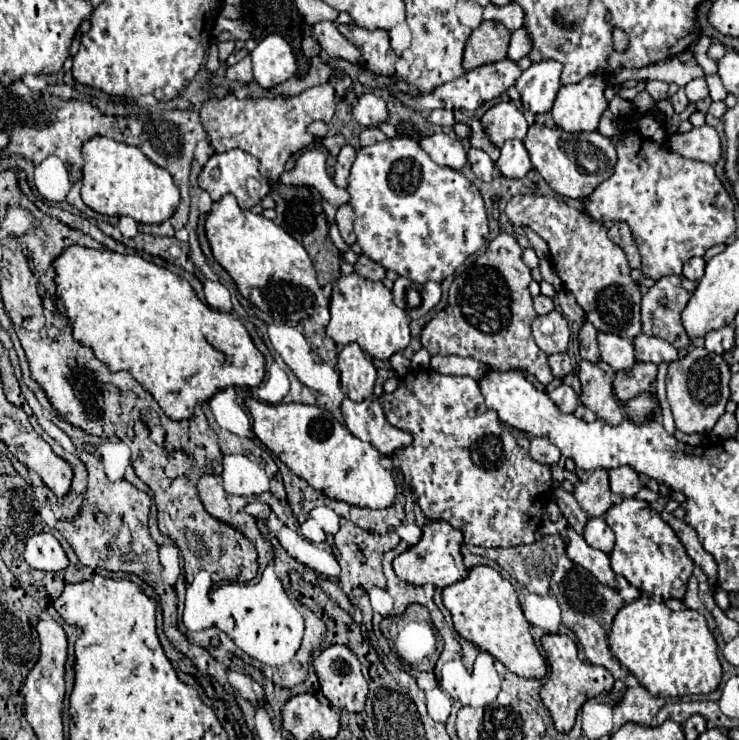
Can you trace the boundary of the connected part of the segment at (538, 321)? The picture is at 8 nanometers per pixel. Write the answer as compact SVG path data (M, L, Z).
M552 310L544 316L536 316L532 322L532 334L538 348L548 356L556 352L566 352L570 330L560 312Z

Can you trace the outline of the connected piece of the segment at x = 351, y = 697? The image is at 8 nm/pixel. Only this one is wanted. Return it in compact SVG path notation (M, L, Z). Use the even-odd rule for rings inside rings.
M332 644L326 650L322 650L314 658L314 670L320 682L322 694L330 700L332 706L348 712L362 712L366 704L366 694L368 694L368 684L360 672L360 660L358 656L348 648L340 644Z

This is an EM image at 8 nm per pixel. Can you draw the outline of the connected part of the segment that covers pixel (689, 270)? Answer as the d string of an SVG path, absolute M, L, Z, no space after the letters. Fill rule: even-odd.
M690 258L690 260L684 264L682 274L684 274L686 278L690 278L690 280L700 280L700 276L704 274L704 266L706 266L704 258Z

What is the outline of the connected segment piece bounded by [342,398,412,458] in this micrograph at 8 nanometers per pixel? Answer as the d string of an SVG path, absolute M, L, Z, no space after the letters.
M346 398L342 402L342 416L348 430L356 438L370 442L380 454L388 458L392 458L396 450L412 444L412 434L388 424L382 404L376 398L364 402L352 402Z

